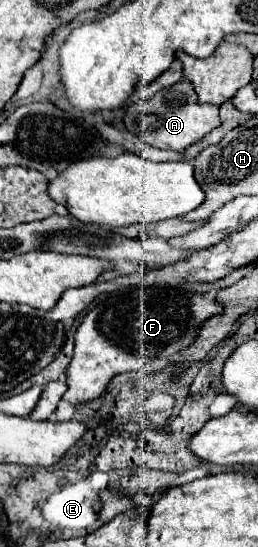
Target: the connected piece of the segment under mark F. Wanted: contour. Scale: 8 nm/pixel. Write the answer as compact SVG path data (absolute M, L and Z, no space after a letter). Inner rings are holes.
M132 286L112 292L106 300L98 302L82 320L74 338L74 358L68 366L68 390L64 380L50 382L40 396L32 420L48 420L56 410L62 394L72 404L82 404L98 398L108 382L122 372L154 374L172 364L174 354L188 348L204 320L220 314L224 308L214 298L188 290L172 290L158 286Z

